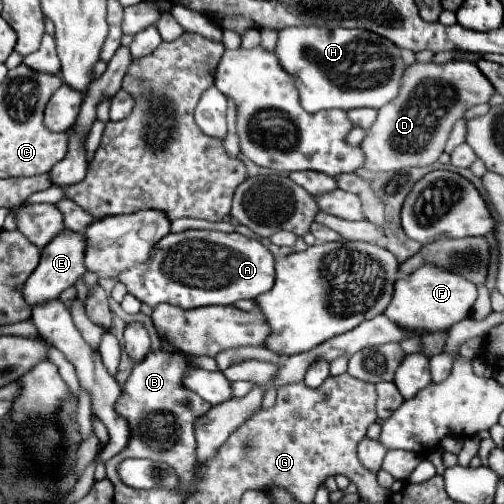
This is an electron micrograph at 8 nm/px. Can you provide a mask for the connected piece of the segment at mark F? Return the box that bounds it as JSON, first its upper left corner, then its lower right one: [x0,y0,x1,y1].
[385,264,477,334]

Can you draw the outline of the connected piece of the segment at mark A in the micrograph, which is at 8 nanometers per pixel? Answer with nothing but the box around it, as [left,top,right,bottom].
[117,230,275,308]

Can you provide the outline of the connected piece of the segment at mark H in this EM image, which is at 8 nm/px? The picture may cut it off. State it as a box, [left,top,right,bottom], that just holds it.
[277,26,405,112]

